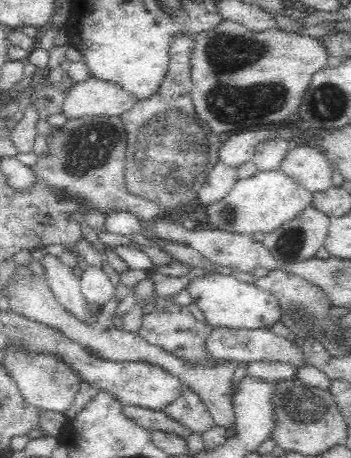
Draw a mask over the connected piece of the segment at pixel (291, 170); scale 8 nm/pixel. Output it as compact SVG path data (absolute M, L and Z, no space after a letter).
M310 145L291 146L278 169L312 193L322 192L333 185L333 170L326 157Z

